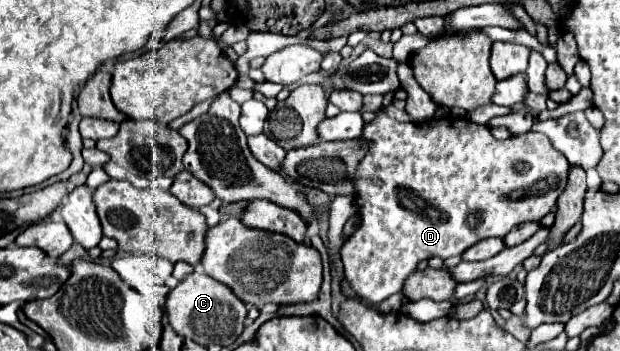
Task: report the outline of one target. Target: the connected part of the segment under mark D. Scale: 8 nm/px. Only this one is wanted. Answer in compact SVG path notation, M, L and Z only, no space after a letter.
M376 115L376 119L372 123L364 125L364 135L360 139L368 139L372 141L372 147L368 151L368 155L364 157L364 161L360 161L358 167L358 175L356 175L356 205L358 205L358 213L360 213L360 225L356 229L356 233L352 237L346 239L346 243L342 245L342 263L344 263L344 273L346 273L346 281L350 283L350 287L364 299L368 299L370 303L382 303L386 301L390 295L394 293L402 293L404 281L408 279L408 275L412 275L418 265L422 261L428 261L430 257L454 257L454 255L462 255L466 249L470 249L472 245L476 245L482 239L488 237L504 237L508 231L512 231L514 227L526 223L526 221L538 221L542 219L546 213L550 213L556 205L556 199L560 197L560 193L566 187L566 179L568 179L568 159L564 159L564 155L560 155L560 151L556 151L550 141L546 139L546 135L542 133L524 133L524 135L512 135L506 141L498 141L492 137L488 125L478 125L472 123L466 117L440 117L440 119L432 119L426 123L400 123L394 119L388 119L386 115Z

